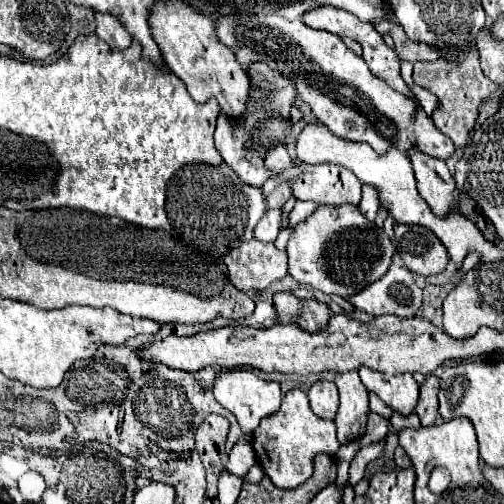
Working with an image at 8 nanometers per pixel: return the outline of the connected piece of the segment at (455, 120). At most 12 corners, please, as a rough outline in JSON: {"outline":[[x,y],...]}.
{"outline":[[476,49],[414,65],[440,99],[432,121],[462,149],[486,99],[500,95]]}

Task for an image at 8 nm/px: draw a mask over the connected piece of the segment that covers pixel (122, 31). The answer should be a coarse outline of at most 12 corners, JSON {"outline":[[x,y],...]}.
{"outline":[[94,11],[96,33],[112,49],[132,41],[120,19]]}

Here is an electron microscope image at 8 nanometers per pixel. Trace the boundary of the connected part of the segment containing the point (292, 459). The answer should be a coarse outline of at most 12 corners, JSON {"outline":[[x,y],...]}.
{"outline":[[290,389],[252,433],[258,465],[278,489],[314,473],[340,447],[334,421]]}

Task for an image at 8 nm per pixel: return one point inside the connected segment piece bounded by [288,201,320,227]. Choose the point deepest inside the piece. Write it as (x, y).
(302, 210)

